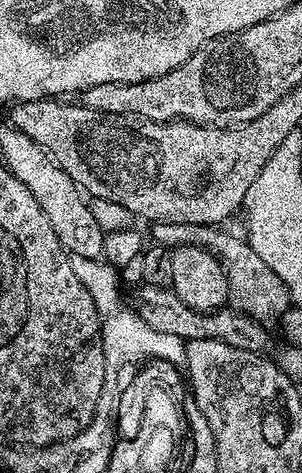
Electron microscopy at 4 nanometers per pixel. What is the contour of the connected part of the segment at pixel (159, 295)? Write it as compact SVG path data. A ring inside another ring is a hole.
M142 284L141 290L137 293L137 302L135 308L138 315L143 319L143 323L147 323L147 327L155 327L155 331L164 331L166 335L179 335L184 341L194 341L195 339L219 339L219 343L227 343L231 347L239 347L240 349L260 350L262 347L261 340L264 339L265 333L262 322L254 321L248 317L246 313L235 310L230 307L217 309L214 313L196 313L191 307L187 307L187 303L183 303L183 299L179 299L179 295L173 293L172 288L164 288L161 286L153 286Z

